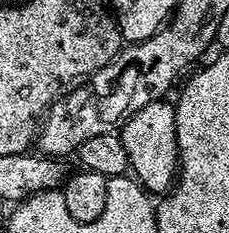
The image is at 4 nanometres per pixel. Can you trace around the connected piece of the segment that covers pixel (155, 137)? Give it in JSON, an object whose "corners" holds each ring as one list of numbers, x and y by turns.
{"corners":[[169,100,153,101,148,107,131,113,120,130,124,151,128,151,129,172,139,185,151,195,165,195,170,192,178,176,178,140,176,139,176,115]]}

